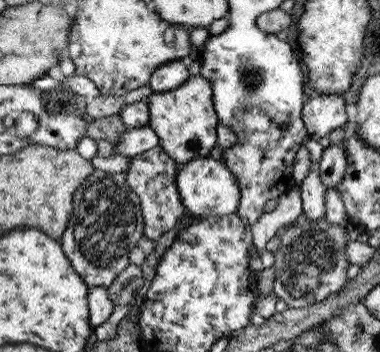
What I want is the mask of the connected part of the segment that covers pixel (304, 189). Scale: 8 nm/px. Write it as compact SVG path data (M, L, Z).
M317 163L312 164L300 184L301 217L319 220L324 217L325 186L317 174Z

